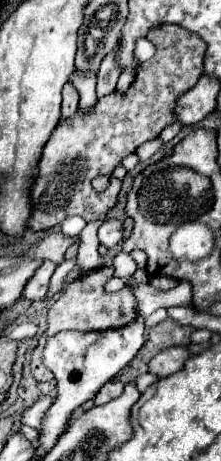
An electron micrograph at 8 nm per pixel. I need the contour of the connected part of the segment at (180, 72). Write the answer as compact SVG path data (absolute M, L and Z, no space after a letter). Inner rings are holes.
M170 23L150 31L146 39L156 47L156 55L138 65L128 91L114 91L98 99L90 111L76 111L76 115L62 119L44 145L40 175L32 187L34 211L28 221L32 231L52 229L70 215L80 215L84 221L92 221L114 207L122 181L114 179L104 193L96 193L92 189L92 179L98 175L112 175L124 157L134 153L144 141L156 139L162 129L176 121L174 105L178 97L190 91L204 71L204 43L188 29Z

